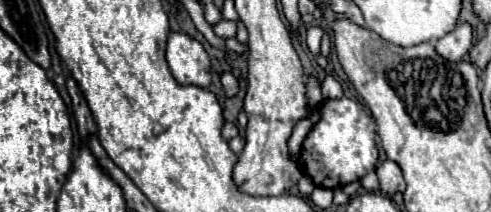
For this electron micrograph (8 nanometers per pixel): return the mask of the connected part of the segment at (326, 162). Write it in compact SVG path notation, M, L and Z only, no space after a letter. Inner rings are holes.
M328 100L322 104L322 120L310 130L302 144L300 166L322 188L342 188L348 182L362 180L374 170L378 160L378 148L374 142L374 120L354 100Z

